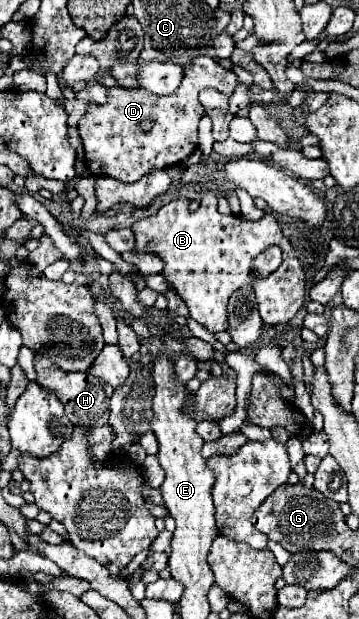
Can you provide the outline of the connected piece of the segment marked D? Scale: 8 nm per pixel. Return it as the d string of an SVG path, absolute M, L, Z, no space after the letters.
M197 57L185 67L183 83L177 93L159 97L145 89L109 89L105 105L91 103L79 121L79 135L85 149L85 167L93 175L113 177L125 183L141 179L149 169L167 169L183 163L197 149L197 123L205 109L197 99L201 89L213 87L231 95L237 85L237 75L221 67L211 57Z

